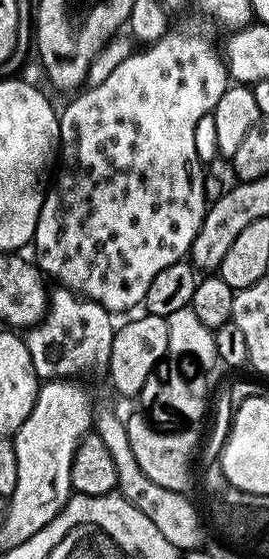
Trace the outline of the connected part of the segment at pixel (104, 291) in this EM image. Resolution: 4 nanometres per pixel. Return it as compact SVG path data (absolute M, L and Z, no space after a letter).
M171 29L167 31L164 37L160 37L160 41L149 44L145 49L135 50L133 55L129 55L126 60L120 65L116 65L116 69L112 69L112 74L106 78L105 81L100 81L100 85L95 87L87 86L85 89L79 90L77 94L73 96L74 100L67 105L66 108L61 108L58 117L58 141L60 144L60 166L57 168L58 176L53 176L52 182L49 184L46 196L44 197L44 205L40 209L40 221L36 221L36 233L32 240L32 248L34 247L34 255L32 254L33 262L37 263L39 271L43 276L49 277L55 284L68 288L70 291L74 291L77 295L83 295L85 299L91 299L96 301L105 309L111 313L117 313L117 311L130 311L133 307L141 308L146 301L146 294L148 293L148 285L152 285L152 277L156 277L156 273L161 273L163 269L168 269L168 265L176 265L183 262L189 256L190 246L192 241L196 241L196 233L200 233L200 225L204 221L206 216L206 208L208 206L206 201L206 194L204 193L204 181L206 180L207 172L204 170L204 164L200 156L196 153L196 124L199 123L200 117L209 115L216 109L216 101L220 101L220 97L224 97L228 86L228 72L226 70L226 64L223 56L214 48L214 43L205 35L202 31L177 31L177 29Z

